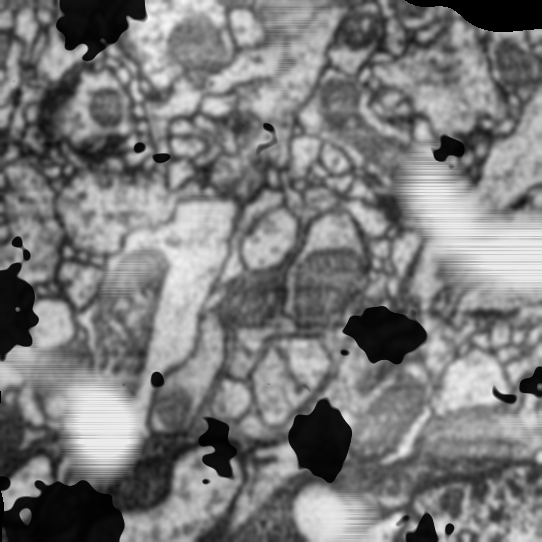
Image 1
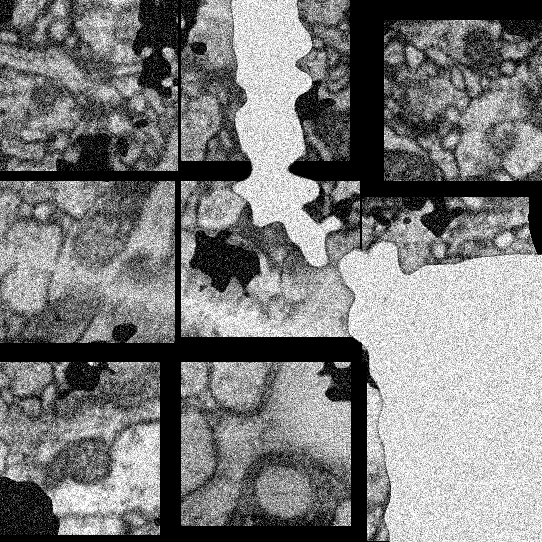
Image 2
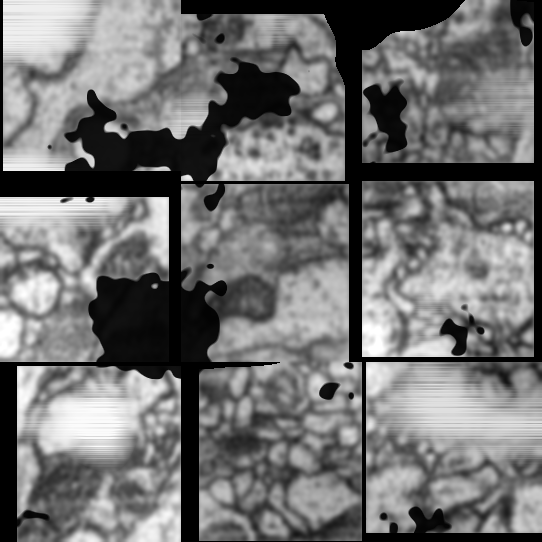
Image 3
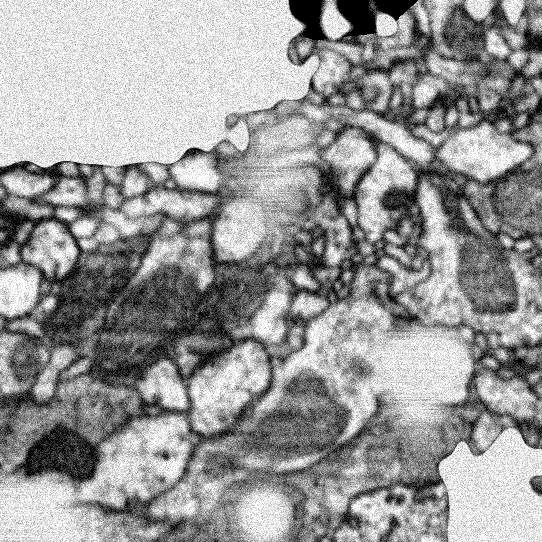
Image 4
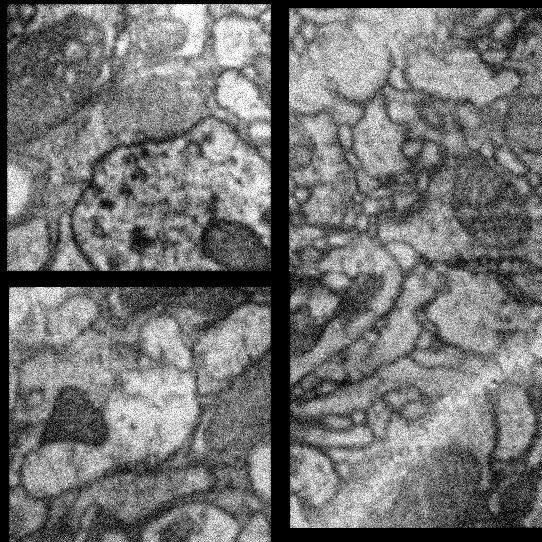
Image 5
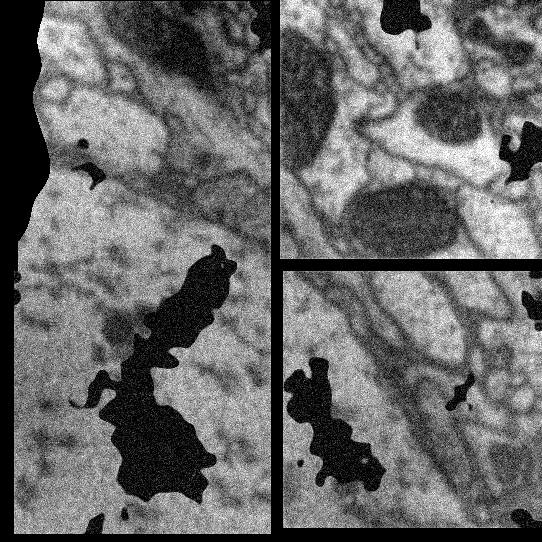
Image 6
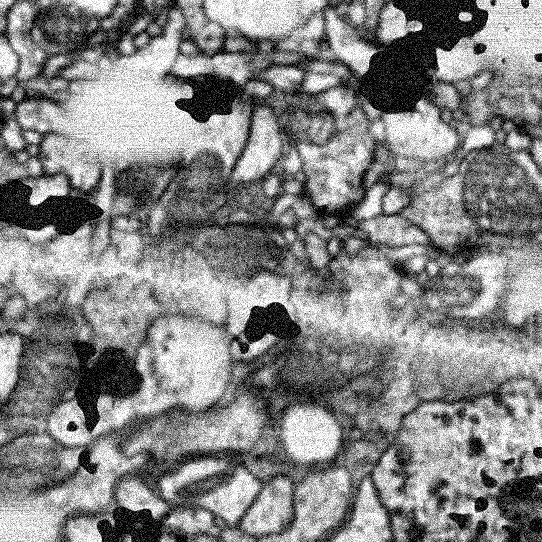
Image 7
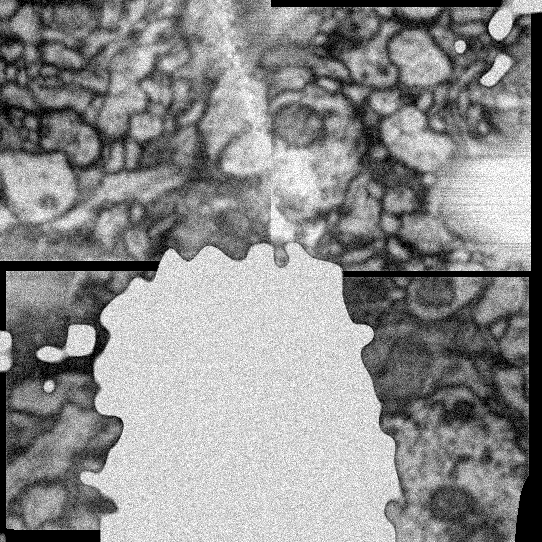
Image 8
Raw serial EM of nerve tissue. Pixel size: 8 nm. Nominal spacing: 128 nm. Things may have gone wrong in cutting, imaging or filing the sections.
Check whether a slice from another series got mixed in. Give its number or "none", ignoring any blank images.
6

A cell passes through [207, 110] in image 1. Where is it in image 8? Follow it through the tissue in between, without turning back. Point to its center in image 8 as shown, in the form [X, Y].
[64, 59]

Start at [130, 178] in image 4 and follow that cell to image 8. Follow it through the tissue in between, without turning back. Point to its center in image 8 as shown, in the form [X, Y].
[144, 128]

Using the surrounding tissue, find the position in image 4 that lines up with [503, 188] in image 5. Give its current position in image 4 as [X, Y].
[503, 261]

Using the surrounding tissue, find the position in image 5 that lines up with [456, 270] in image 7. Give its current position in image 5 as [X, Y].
[167, 9]

